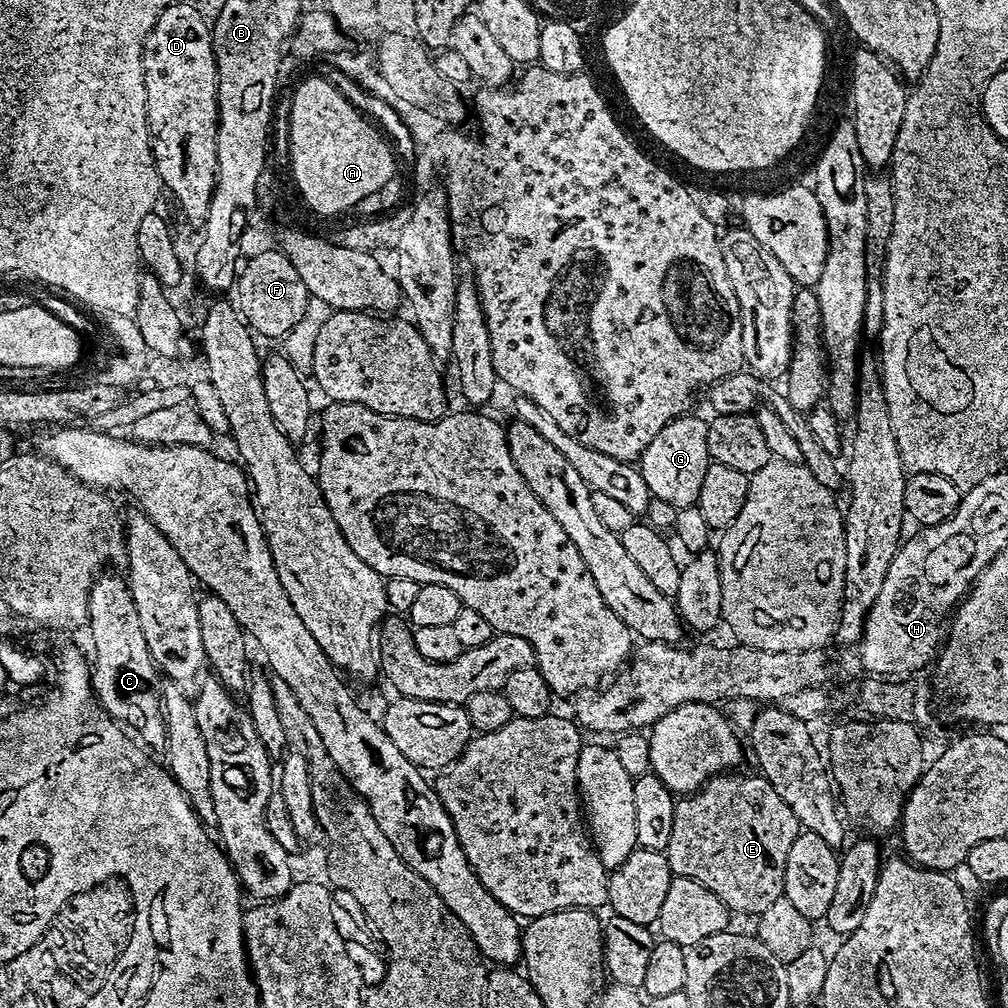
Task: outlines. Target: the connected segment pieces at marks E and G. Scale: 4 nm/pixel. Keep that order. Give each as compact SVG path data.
M740 774L713 776L698 791L681 795L677 799L674 831L670 834L670 846L666 855L673 876L685 876L694 878L694 882L702 882L706 890L722 898L729 913L745 912L751 918L756 918L783 897L786 858L802 827L764 775L736 775Z
M685 414L662 426L662 430L658 430L658 435L654 437L654 442L646 446L638 461L642 478L646 480L651 495L657 501L660 499L662 503L669 504L669 509L672 510L690 508L699 501L702 478L706 478L710 463L706 446L708 420L696 415Z

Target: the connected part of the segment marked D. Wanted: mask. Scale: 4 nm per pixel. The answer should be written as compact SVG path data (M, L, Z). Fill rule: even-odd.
M173 2L158 14L154 26L144 43L144 53L142 54L142 70L144 71L144 85L146 86L146 114L148 115L148 137L152 139L152 157L156 163L156 169L160 175L161 185L170 195L176 199L176 204L180 207L180 212L196 226L203 225L206 214L210 210L210 202L214 194L216 185L216 175L218 174L218 74L216 73L216 55L212 53L212 30L209 21L204 21L204 16L192 4L180 4Z

